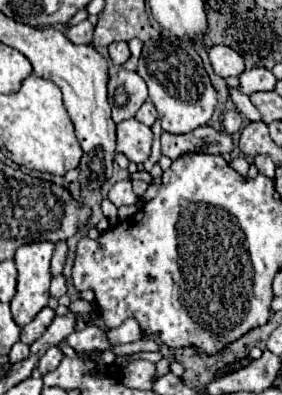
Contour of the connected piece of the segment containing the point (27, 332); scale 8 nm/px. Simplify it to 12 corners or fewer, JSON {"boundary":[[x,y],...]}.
{"boundary":[[48,306],[22,328],[20,340],[32,344],[46,332],[54,314]]}

